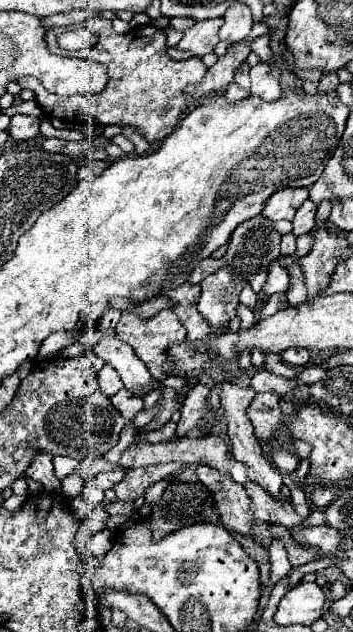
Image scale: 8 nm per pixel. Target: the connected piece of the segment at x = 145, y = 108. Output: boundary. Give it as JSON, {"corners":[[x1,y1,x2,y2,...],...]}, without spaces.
{"corners":[[93,18,87,22,87,28,93,28,99,34,99,42,93,48,69,52,59,48,57,36,73,30,73,26,59,26,55,30,47,32,47,50,53,56,65,56,65,58,77,58,77,60,91,60,97,64,107,66,109,70,109,84,101,94,77,94,77,96,55,96,47,92,37,78,23,76,17,82,21,88,29,88,35,92,35,100,41,106,43,114,47,118,65,120,71,124,81,122,97,122,97,124,119,124,127,128,139,130,149,144,163,140,175,130,175,122,189,110,185,88,191,82,203,80,203,74,207,72,201,58,189,58,189,60,171,60,165,54,165,32,155,26,139,26,131,28,127,34,117,34,111,28,111,20,107,18]]}

